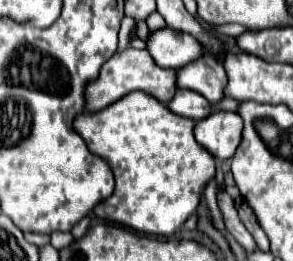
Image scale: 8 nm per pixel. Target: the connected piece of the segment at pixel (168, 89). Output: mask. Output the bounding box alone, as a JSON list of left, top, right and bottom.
[85,48,177,112]

